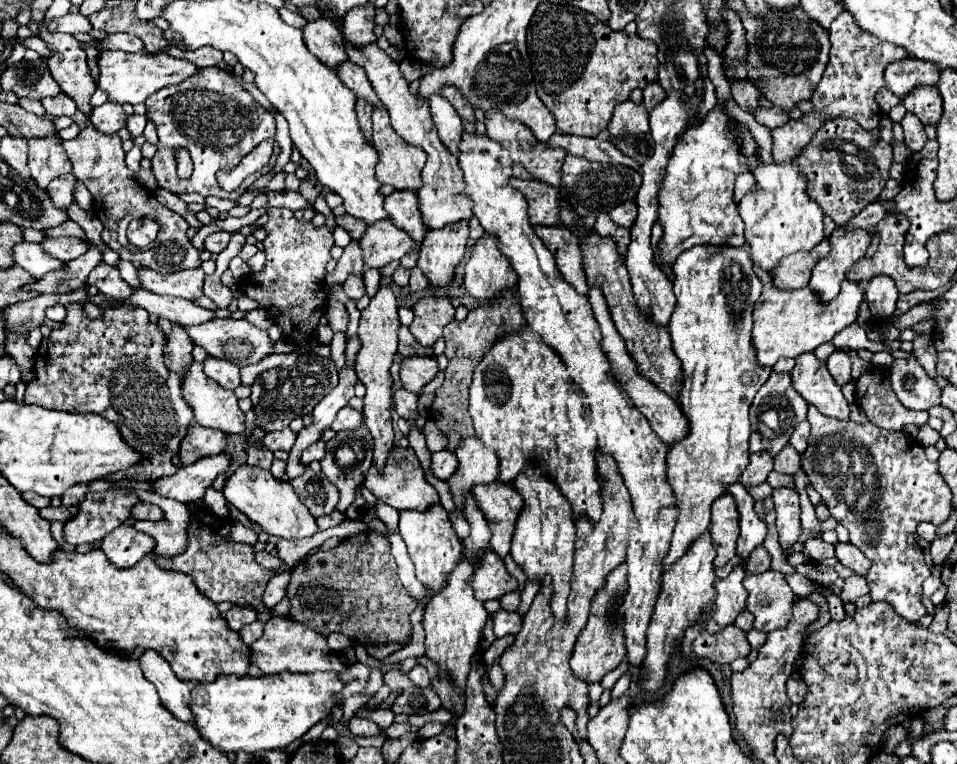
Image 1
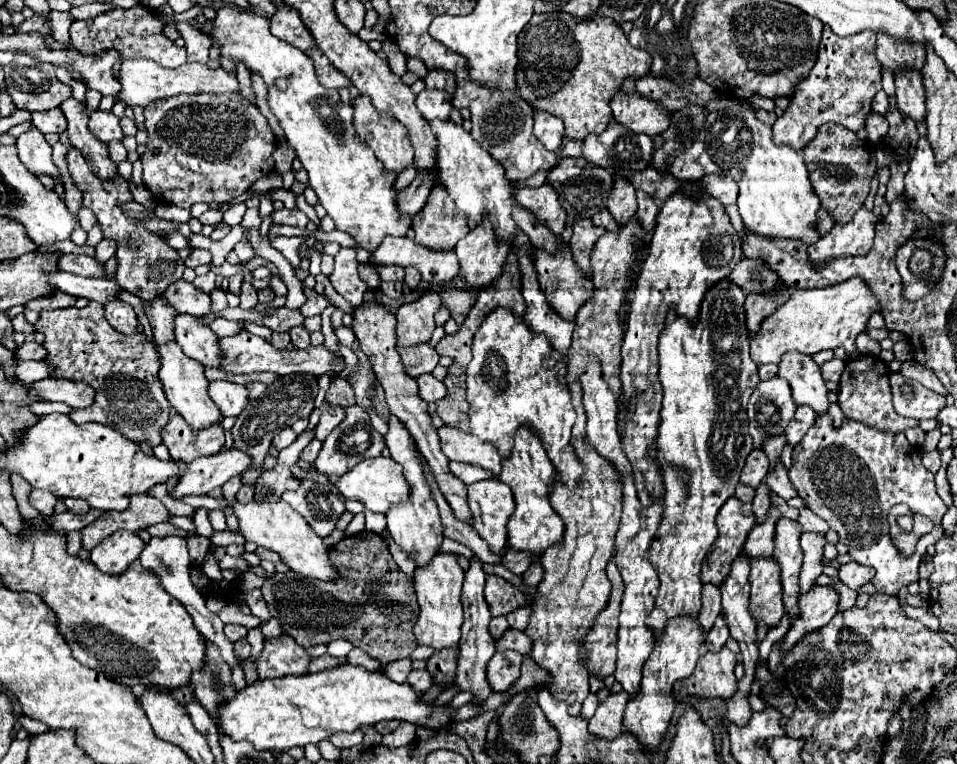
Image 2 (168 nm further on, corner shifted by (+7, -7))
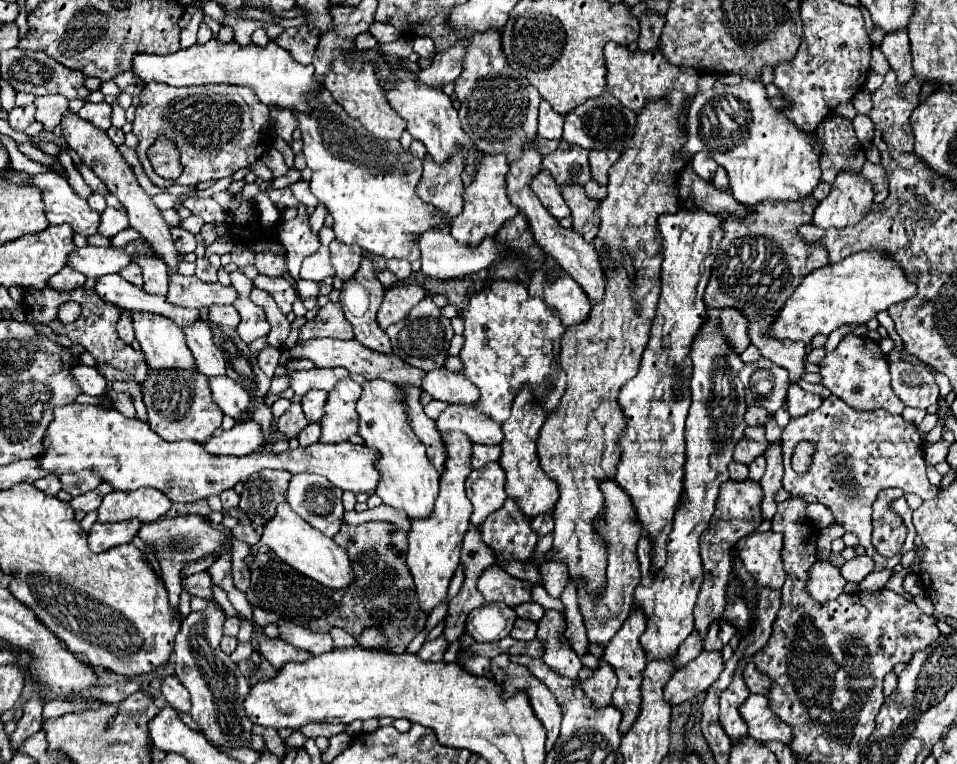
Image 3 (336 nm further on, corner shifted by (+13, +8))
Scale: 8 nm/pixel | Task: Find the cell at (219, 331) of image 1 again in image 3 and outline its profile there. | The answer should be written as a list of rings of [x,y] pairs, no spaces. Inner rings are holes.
[[[313,338],[313,340],[305,340],[305,342],[297,342],[293,348],[287,350],[291,358],[307,358],[311,360],[317,368],[347,368],[353,374],[361,374],[367,380],[387,380],[393,384],[413,384],[413,386],[421,386],[421,376],[425,374],[419,368],[413,368],[409,364],[405,364],[399,356],[395,354],[379,354],[375,350],[365,348],[363,344],[359,344],[357,340],[335,340],[335,338]]]

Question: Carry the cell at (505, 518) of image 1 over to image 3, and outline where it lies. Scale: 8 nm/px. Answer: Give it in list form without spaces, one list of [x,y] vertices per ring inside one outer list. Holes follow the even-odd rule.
[[[489,462],[481,470],[473,470],[467,478],[467,496],[473,504],[471,524],[481,526],[489,514],[497,512],[505,502],[505,472],[497,462]]]

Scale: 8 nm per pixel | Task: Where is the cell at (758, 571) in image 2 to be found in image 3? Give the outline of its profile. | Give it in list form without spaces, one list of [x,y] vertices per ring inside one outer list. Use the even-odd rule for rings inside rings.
[[[755,532],[737,542],[739,556],[761,588],[781,590],[785,570],[781,562],[783,536],[775,532]]]

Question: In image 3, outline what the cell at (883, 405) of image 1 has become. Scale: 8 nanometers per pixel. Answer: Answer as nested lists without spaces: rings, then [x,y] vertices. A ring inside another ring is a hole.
[[[847,334],[839,342],[839,346],[821,360],[819,366],[823,376],[821,384],[829,388],[831,394],[839,396],[845,404],[849,404],[851,408],[859,408],[859,410],[883,408],[893,415],[900,415],[905,408],[905,404],[901,404],[901,400],[891,390],[889,364],[885,354],[881,352],[879,344],[867,336]]]

